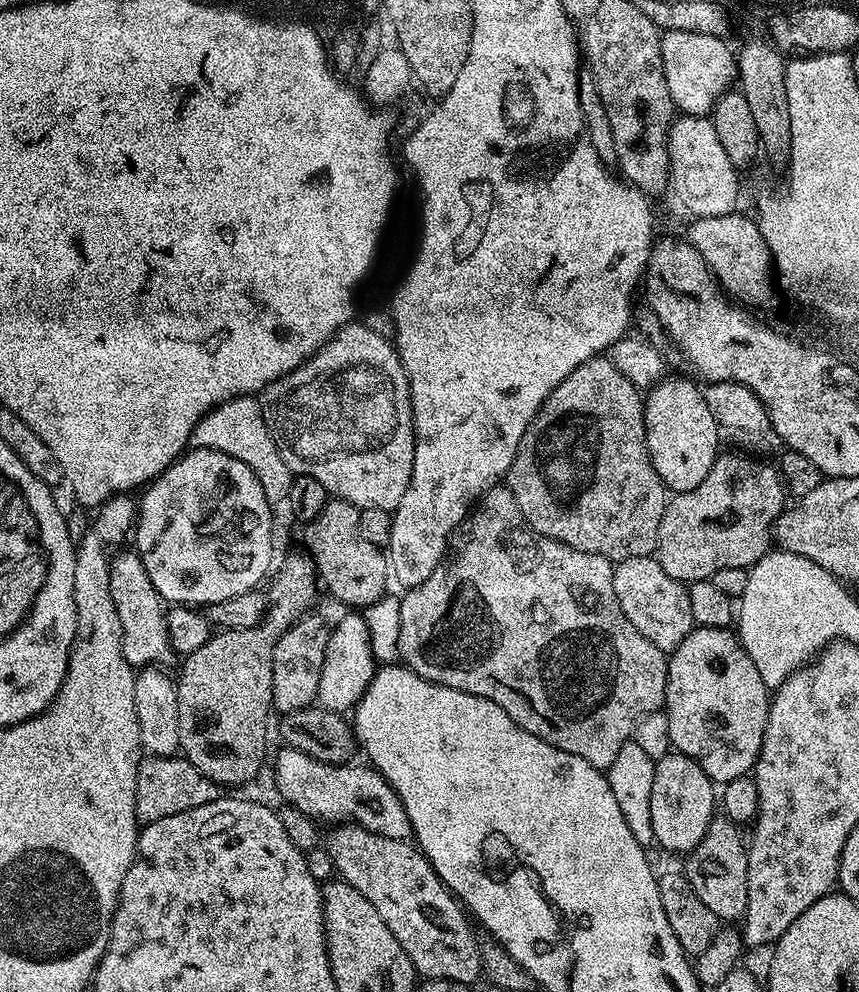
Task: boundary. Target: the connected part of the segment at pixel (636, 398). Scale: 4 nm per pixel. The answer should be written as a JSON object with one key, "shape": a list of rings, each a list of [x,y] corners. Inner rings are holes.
{"shape":[[[601,354],[599,356],[593,356],[591,360],[582,362],[582,366],[578,366],[578,370],[574,370],[563,380],[554,391],[548,396],[548,401],[538,410],[538,414],[530,422],[530,426],[526,430],[526,434],[522,438],[522,442],[518,446],[516,451],[516,457],[514,462],[508,468],[508,475],[506,477],[506,486],[514,494],[516,499],[516,505],[521,514],[524,515],[524,520],[528,523],[528,527],[536,533],[537,536],[545,536],[551,540],[557,540],[562,542],[566,546],[570,546],[574,550],[582,550],[586,554],[598,554],[604,556],[607,560],[613,562],[619,562],[626,558],[642,558],[643,556],[652,556],[655,553],[657,544],[660,543],[660,523],[664,517],[664,511],[668,509],[668,501],[670,499],[670,493],[667,488],[664,487],[662,478],[658,478],[658,470],[654,470],[652,465],[652,459],[650,458],[650,450],[648,449],[648,443],[646,442],[646,418],[644,417],[644,402],[645,397],[642,395],[641,389],[634,386],[634,382],[630,382],[630,378],[626,378],[626,374],[622,374],[622,370],[618,370],[618,366],[614,366],[614,362],[607,355]]]}

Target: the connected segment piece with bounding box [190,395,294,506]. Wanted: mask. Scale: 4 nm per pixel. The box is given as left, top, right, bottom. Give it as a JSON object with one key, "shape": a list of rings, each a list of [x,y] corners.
{"shape":[[[255,395],[239,396],[213,408],[192,431],[190,444],[193,449],[209,448],[230,454],[230,458],[238,458],[238,462],[246,462],[246,466],[254,470],[269,504],[279,506],[287,501],[294,474],[290,466],[286,466],[282,454],[278,454],[274,438],[270,438],[270,430],[264,421],[264,409]]]}

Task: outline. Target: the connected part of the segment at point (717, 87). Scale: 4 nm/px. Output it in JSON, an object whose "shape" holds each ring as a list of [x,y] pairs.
{"shape":[[[686,30],[665,31],[660,37],[662,66],[670,98],[685,116],[708,116],[718,98],[733,87],[738,76],[738,60],[728,49],[729,41],[710,34],[687,33]]]}

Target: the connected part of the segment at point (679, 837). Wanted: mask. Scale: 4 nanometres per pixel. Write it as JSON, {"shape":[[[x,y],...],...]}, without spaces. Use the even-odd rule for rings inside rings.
{"shape":[[[675,750],[656,761],[654,786],[650,789],[650,826],[654,826],[657,845],[661,844],[668,852],[694,852],[698,842],[702,842],[717,808],[717,789],[698,762]]]}

